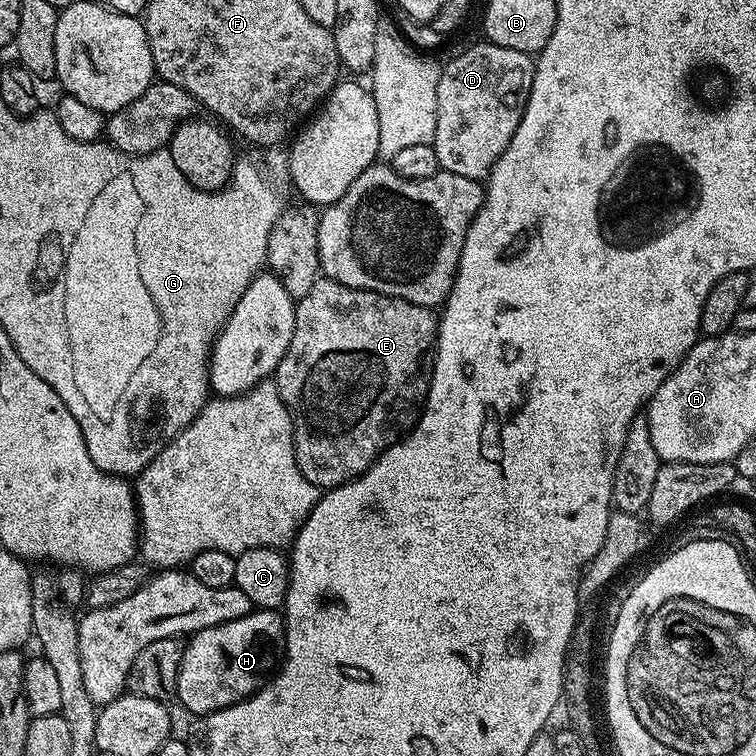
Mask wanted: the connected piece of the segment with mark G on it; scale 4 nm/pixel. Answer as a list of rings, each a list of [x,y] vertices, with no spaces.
[[[167,150],[152,152],[149,156],[133,159],[129,164],[132,165],[127,165],[126,170],[134,178],[134,186],[144,203],[144,213],[138,222],[138,234],[136,235],[138,270],[140,271],[142,282],[146,286],[146,290],[150,290],[150,298],[154,298],[154,306],[160,311],[160,337],[158,338],[158,346],[154,346],[150,358],[146,358],[146,362],[140,367],[140,371],[136,373],[136,376],[130,378],[130,382],[126,385],[124,401],[116,407],[114,418],[109,418],[108,424],[100,424],[100,420],[96,420],[96,416],[92,416],[92,412],[84,412],[84,404],[72,404],[68,408],[80,424],[80,429],[86,442],[86,450],[90,450],[90,458],[94,458],[94,466],[98,466],[110,476],[121,478],[135,477],[183,428],[190,426],[190,422],[194,422],[194,418],[204,409],[204,405],[208,403],[210,399],[208,358],[212,354],[212,343],[215,342],[216,337],[224,329],[224,323],[230,318],[234,306],[238,306],[238,298],[242,298],[242,294],[246,294],[246,286],[250,286],[252,279],[261,275],[268,258],[270,232],[274,230],[274,224],[278,222],[282,211],[280,196],[276,193],[275,186],[260,173],[258,165],[251,164],[248,160],[237,159],[235,161],[231,180],[224,187],[218,189],[217,192],[204,192],[201,188],[194,187],[184,177],[182,170],[178,170],[178,166],[174,166],[174,158]]]

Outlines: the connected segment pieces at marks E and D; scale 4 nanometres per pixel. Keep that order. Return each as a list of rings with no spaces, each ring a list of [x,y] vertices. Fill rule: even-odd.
[[[321,278],[310,294],[296,301],[294,338],[278,362],[274,383],[292,416],[292,437],[298,470],[321,490],[337,488],[367,472],[391,444],[399,444],[416,426],[432,375],[438,316],[433,309],[414,306],[396,296],[363,292]]]
[[[481,42],[445,63],[438,78],[438,126],[432,149],[441,169],[483,181],[510,146],[532,89],[534,60],[522,50]]]

